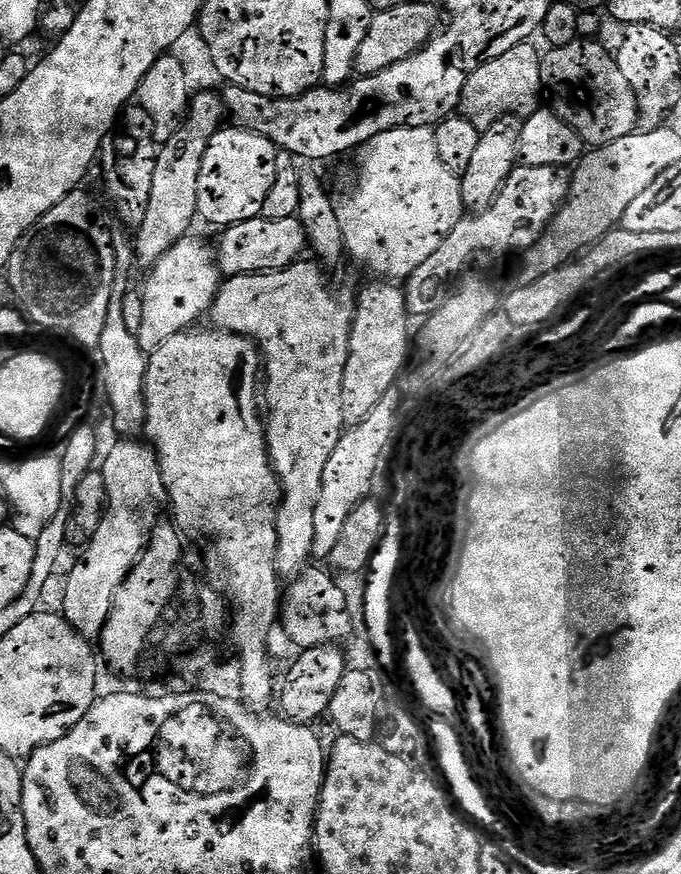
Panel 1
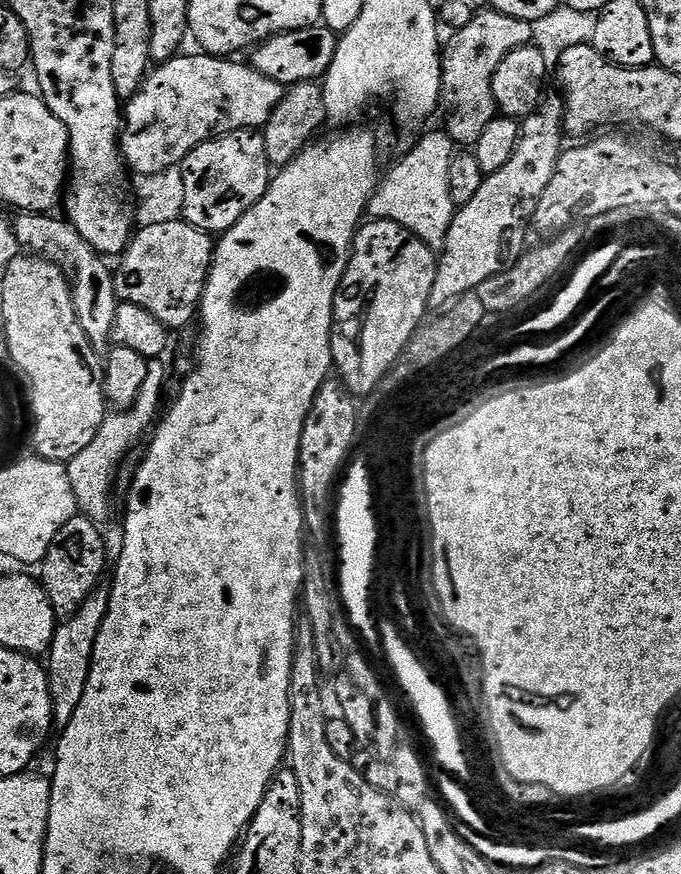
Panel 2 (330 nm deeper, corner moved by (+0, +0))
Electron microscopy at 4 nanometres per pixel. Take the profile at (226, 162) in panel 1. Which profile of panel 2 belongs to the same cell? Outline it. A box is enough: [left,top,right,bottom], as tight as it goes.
[182,128,270,234]

